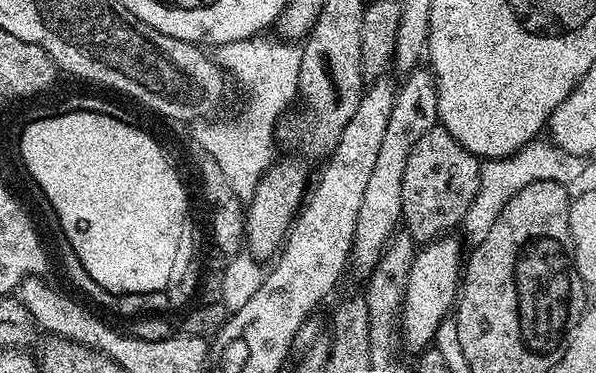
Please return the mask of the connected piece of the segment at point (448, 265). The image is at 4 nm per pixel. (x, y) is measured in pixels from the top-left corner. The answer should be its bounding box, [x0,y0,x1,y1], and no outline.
[400,235,462,351]

